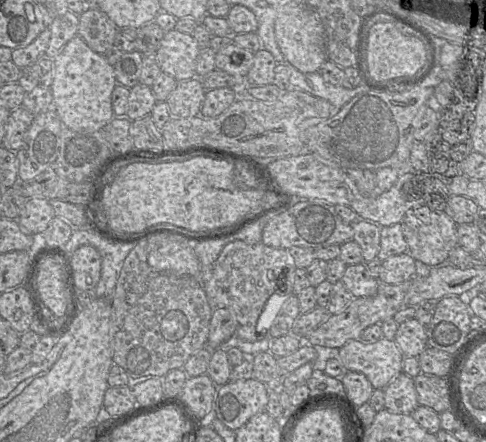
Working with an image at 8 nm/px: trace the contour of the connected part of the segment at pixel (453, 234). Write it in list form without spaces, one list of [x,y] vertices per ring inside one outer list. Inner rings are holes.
[[[427,205],[410,209],[400,226],[407,243],[407,252],[421,263],[421,268],[435,268],[445,264],[450,252],[458,246],[457,225],[446,213],[432,211]]]

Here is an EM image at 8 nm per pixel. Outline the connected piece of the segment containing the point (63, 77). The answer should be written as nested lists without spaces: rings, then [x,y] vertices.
[[[78,35],[69,40],[53,60],[52,109],[63,125],[74,131],[102,131],[115,117],[112,93],[118,83],[113,66]]]

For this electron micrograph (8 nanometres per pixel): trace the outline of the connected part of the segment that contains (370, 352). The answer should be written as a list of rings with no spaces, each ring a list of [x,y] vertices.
[[[381,338],[374,343],[350,340],[338,350],[338,359],[346,371],[359,372],[369,380],[374,389],[384,389],[397,375],[403,372],[404,354],[394,340]]]

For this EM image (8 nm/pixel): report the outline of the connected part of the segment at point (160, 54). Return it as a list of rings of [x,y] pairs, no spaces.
[[[174,29],[165,33],[155,57],[163,73],[183,82],[197,77],[200,48],[192,34]]]

